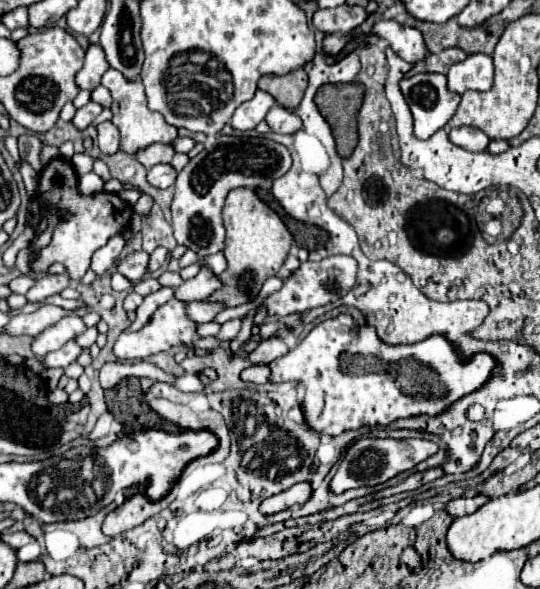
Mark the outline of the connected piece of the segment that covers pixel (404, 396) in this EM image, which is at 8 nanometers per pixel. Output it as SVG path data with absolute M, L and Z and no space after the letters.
M341 314L315 326L293 350L273 360L269 368L271 382L297 380L305 388L303 406L309 428L337 436L363 426L387 426L397 418L439 414L463 394L483 386L495 368L495 360L489 354L475 354L463 364L443 336L431 336L407 346L387 346L379 342L371 326L357 328L349 314Z

